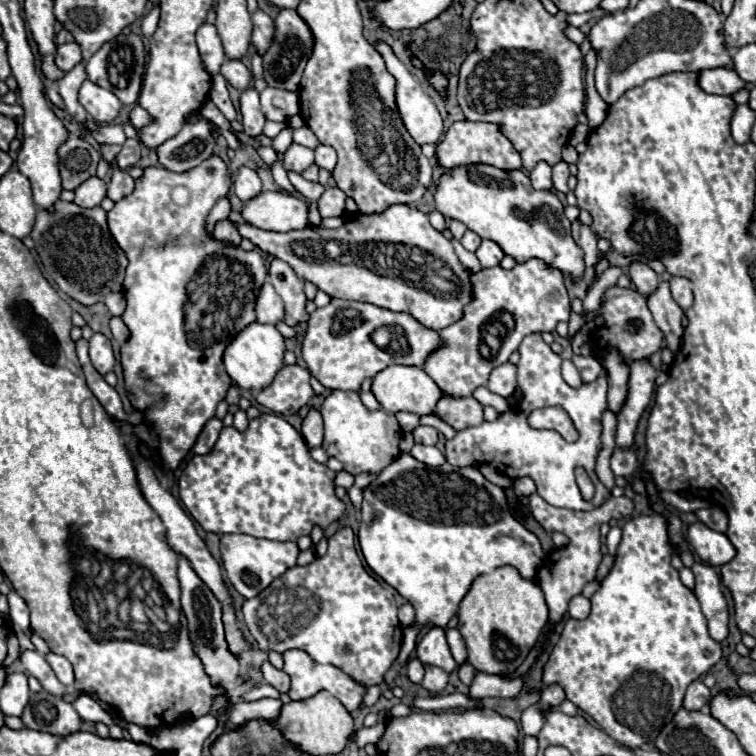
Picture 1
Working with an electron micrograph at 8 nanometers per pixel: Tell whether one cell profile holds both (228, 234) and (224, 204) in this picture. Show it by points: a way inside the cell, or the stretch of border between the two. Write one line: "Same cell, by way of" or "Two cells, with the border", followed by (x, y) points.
Two cells, with the border (211, 234), (214, 230), (215, 224), (219, 220), (227, 219)

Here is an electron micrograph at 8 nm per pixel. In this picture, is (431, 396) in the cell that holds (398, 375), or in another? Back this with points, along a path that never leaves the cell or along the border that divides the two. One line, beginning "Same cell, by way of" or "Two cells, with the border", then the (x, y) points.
Same cell, by way of (414, 390)

